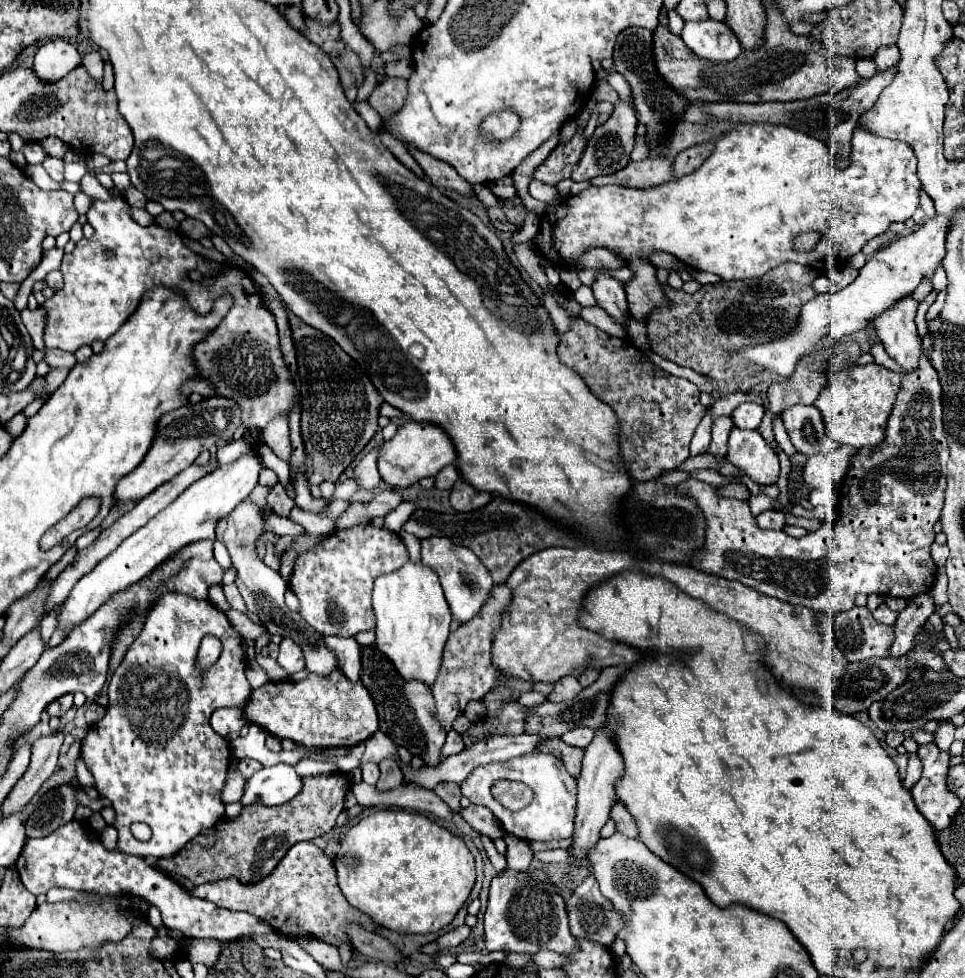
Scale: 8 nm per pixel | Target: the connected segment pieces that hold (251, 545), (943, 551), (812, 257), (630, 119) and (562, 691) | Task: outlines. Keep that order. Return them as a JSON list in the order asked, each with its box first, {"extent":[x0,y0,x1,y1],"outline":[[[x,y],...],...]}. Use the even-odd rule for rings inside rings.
[{"extent":[216,503,340,677],"outline":[[[240,503],[230,515],[226,515],[224,519],[220,519],[220,523],[216,525],[216,537],[228,547],[228,553],[232,557],[232,565],[238,571],[236,585],[238,585],[244,601],[246,601],[248,613],[256,613],[266,623],[268,633],[280,635],[280,637],[288,637],[288,639],[296,641],[300,645],[302,653],[304,653],[308,673],[314,673],[314,675],[320,675],[320,677],[328,677],[332,671],[340,669],[338,657],[324,643],[324,635],[320,635],[308,623],[304,623],[304,619],[298,613],[292,613],[288,609],[288,605],[284,603],[284,593],[288,589],[288,583],[282,579],[282,575],[278,571],[272,571],[270,567],[266,567],[258,559],[258,555],[256,555],[258,535],[262,531],[266,531],[266,529],[276,533],[279,537],[284,535],[297,536],[302,531],[302,527],[296,525],[296,523],[292,523],[288,517],[278,517],[276,513],[272,513],[272,515],[266,517],[258,505],[254,505],[254,503]]]},{"extent":[932,545,948,569],"outline":[[[932,545],[932,559],[934,559],[934,563],[942,569],[944,567],[944,563],[946,563],[946,559],[948,559],[948,547],[946,545]]]},{"extent":[538,123,920,321],"outline":[[[736,123],[736,127],[724,135],[718,135],[714,139],[714,151],[712,155],[702,163],[702,167],[692,173],[692,175],[686,175],[678,181],[670,181],[670,183],[664,183],[660,187],[652,187],[652,189],[626,189],[626,187],[616,187],[616,185],[610,185],[610,187],[588,187],[586,191],[574,195],[574,197],[568,197],[564,199],[564,203],[542,217],[540,221],[540,231],[538,231],[538,239],[540,239],[540,253],[556,263],[556,265],[562,265],[564,259],[570,259],[570,257],[578,257],[582,255],[586,249],[592,249],[592,247],[606,247],[606,249],[612,249],[616,251],[616,255],[620,255],[624,261],[628,261],[628,267],[634,269],[634,279],[624,283],[624,289],[626,289],[626,297],[628,297],[628,307],[630,307],[630,313],[638,319],[638,321],[644,321],[646,315],[652,311],[652,307],[656,307],[660,301],[662,301],[662,291],[658,287],[658,279],[656,279],[656,269],[654,265],[650,265],[646,261],[646,255],[650,255],[652,251],[666,251],[666,253],[672,253],[674,257],[678,259],[688,259],[688,265],[694,267],[694,269],[714,269],[716,275],[720,275],[722,279],[752,279],[752,277],[762,277],[766,271],[778,267],[780,263],[786,263],[786,261],[794,261],[794,263],[800,263],[800,265],[814,265],[816,261],[824,259],[826,255],[832,255],[837,253],[835,262],[829,261],[836,266],[836,264],[842,263],[842,261],[848,260],[854,253],[860,253],[862,247],[866,245],[866,241],[870,241],[872,237],[888,231],[890,223],[894,221],[906,221],[914,215],[916,207],[918,207],[918,193],[920,193],[920,179],[918,179],[918,173],[916,173],[916,155],[912,151],[912,147],[904,141],[896,141],[896,139],[886,139],[886,137],[878,137],[870,131],[866,131],[864,127],[856,127],[854,133],[852,133],[851,151],[850,151],[850,163],[848,167],[840,169],[834,165],[832,161],[832,153],[828,151],[828,145],[822,141],[822,139],[816,139],[816,137],[810,137],[810,135],[804,135],[802,131],[796,131],[788,125],[774,125],[774,123]],[[808,231],[816,231],[820,235],[820,241],[816,243],[816,247],[808,253],[800,253],[792,247],[792,241],[802,235],[802,233],[808,233]]]},{"extent":[572,81,638,181],"outline":[[[596,81],[594,89],[592,89],[592,97],[614,103],[614,111],[612,111],[610,119],[602,127],[596,127],[596,131],[594,131],[588,147],[582,153],[580,163],[572,171],[572,179],[574,181],[588,181],[592,177],[610,175],[610,173],[616,173],[616,171],[624,169],[626,163],[630,161],[630,151],[634,147],[634,135],[636,135],[636,123],[638,121],[636,121],[636,113],[634,113],[632,103],[620,99],[620,95],[606,81]]]},{"extent":[548,677,582,701],"outline":[[[564,677],[554,685],[554,691],[548,695],[550,701],[568,701],[572,697],[576,697],[582,691],[580,681],[576,677]]]}]

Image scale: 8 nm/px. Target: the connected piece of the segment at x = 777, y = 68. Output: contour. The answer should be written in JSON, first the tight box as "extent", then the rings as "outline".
{"extent":[654,19,858,103],"outline":[[[768,19],[766,23],[766,39],[756,49],[744,49],[734,61],[728,63],[716,63],[702,59],[688,51],[680,35],[674,35],[666,25],[658,25],[654,31],[654,59],[660,75],[664,81],[668,81],[680,95],[684,95],[688,101],[736,101],[736,103],[768,103],[768,101],[796,101],[796,99],[810,99],[814,95],[822,93],[840,93],[844,87],[852,87],[858,81],[856,73],[856,61],[848,57],[840,57],[836,53],[830,53],[822,41],[800,37],[790,33],[784,23],[778,19]]]}

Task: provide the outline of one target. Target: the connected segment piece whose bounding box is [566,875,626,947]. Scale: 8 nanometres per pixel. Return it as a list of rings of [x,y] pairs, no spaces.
[[[588,875],[566,901],[570,931],[574,937],[586,937],[610,947],[624,929],[624,917],[610,909],[610,901],[600,893],[594,875]]]

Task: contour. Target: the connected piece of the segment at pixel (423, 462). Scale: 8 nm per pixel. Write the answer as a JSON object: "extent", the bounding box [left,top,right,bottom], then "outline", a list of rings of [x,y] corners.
{"extent":[378,419,458,489],"outline":[[[410,419],[398,429],[398,433],[394,435],[392,441],[388,441],[388,443],[384,441],[380,457],[378,457],[378,471],[390,487],[398,489],[398,487],[408,487],[422,477],[436,475],[440,469],[454,463],[456,459],[458,459],[456,447],[454,447],[450,435],[440,425],[418,423],[418,421]]]}

